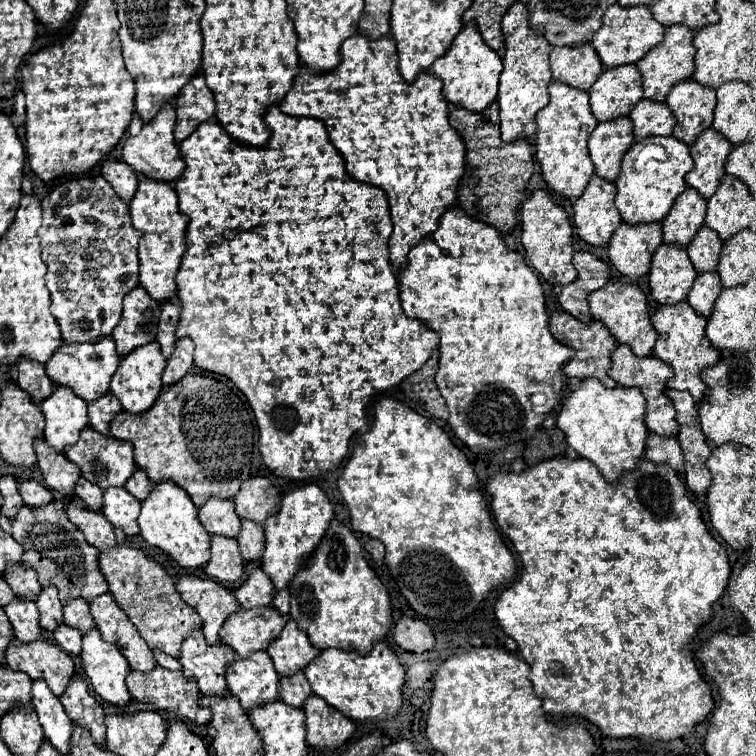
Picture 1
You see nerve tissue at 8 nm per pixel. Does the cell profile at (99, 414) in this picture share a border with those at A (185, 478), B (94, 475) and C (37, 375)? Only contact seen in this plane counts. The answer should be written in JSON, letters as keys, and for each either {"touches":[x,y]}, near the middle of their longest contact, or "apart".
{"A":{"touches":[113,420]},"B":{"touches":[97,431]},"C":"apart"}

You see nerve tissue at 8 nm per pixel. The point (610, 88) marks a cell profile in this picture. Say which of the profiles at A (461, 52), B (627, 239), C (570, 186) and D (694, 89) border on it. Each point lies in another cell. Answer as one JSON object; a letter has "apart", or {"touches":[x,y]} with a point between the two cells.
{"A":"apart","B":"apart","C":{"touches":[590,108]},"D":"apart"}

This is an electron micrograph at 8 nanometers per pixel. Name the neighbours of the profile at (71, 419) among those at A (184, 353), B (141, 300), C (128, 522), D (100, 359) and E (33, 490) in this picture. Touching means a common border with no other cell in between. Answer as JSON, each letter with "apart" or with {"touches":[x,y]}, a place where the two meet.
{"A":"apart","B":"apart","C":"apart","D":{"touches":[73,392]},"E":"apart"}

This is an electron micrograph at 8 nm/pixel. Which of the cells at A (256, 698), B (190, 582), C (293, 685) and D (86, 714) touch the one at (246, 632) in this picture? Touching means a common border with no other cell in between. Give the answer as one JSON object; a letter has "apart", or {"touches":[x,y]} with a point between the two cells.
{"A":{"touches":[251,653]},"B":{"touches":[225,621]},"C":"apart","D":"apart"}

